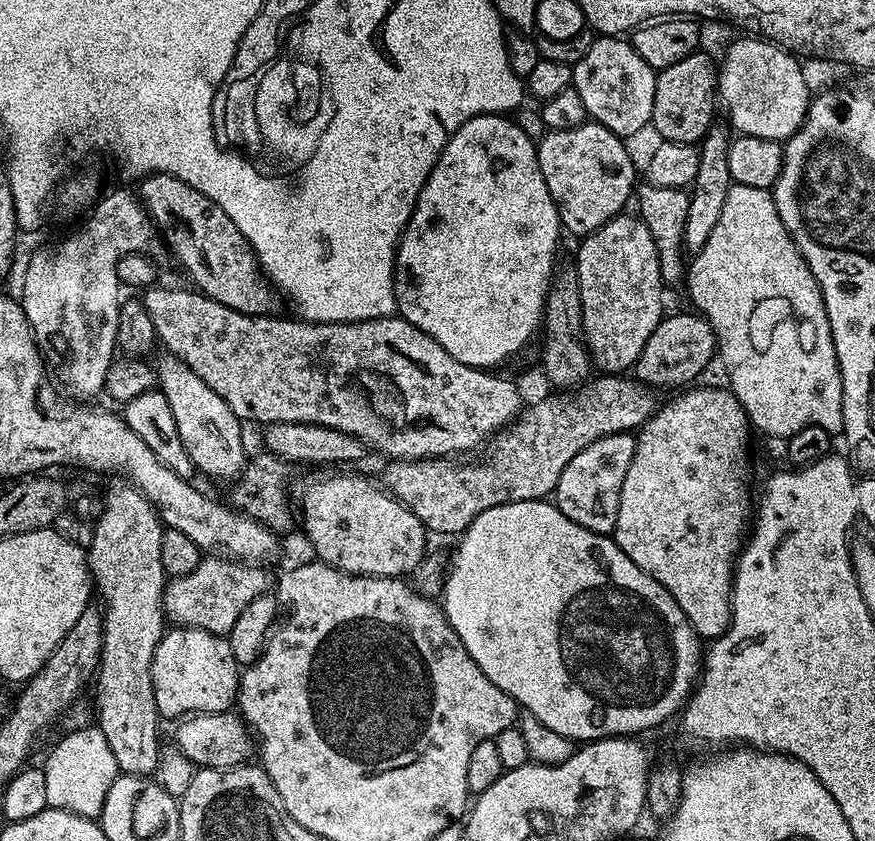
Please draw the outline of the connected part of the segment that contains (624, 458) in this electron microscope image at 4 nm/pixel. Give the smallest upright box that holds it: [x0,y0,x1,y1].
[554,432,636,533]

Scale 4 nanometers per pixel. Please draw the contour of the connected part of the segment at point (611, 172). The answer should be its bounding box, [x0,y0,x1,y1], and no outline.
[536,122,638,238]

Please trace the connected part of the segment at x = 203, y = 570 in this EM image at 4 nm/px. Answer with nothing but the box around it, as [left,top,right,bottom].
[163,554,269,634]

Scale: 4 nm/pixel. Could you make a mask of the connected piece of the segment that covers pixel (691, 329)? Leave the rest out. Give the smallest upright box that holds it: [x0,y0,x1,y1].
[634,312,718,390]

